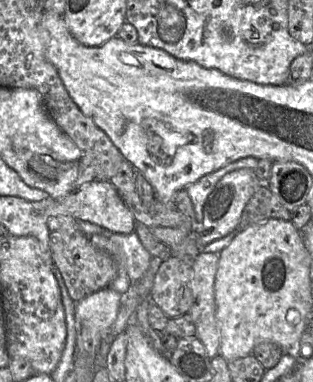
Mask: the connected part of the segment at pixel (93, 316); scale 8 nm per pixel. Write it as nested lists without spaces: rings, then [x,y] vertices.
[[[107,286],[75,302],[75,323],[79,332],[82,327],[93,328],[101,335],[110,332],[118,315],[121,296]]]

